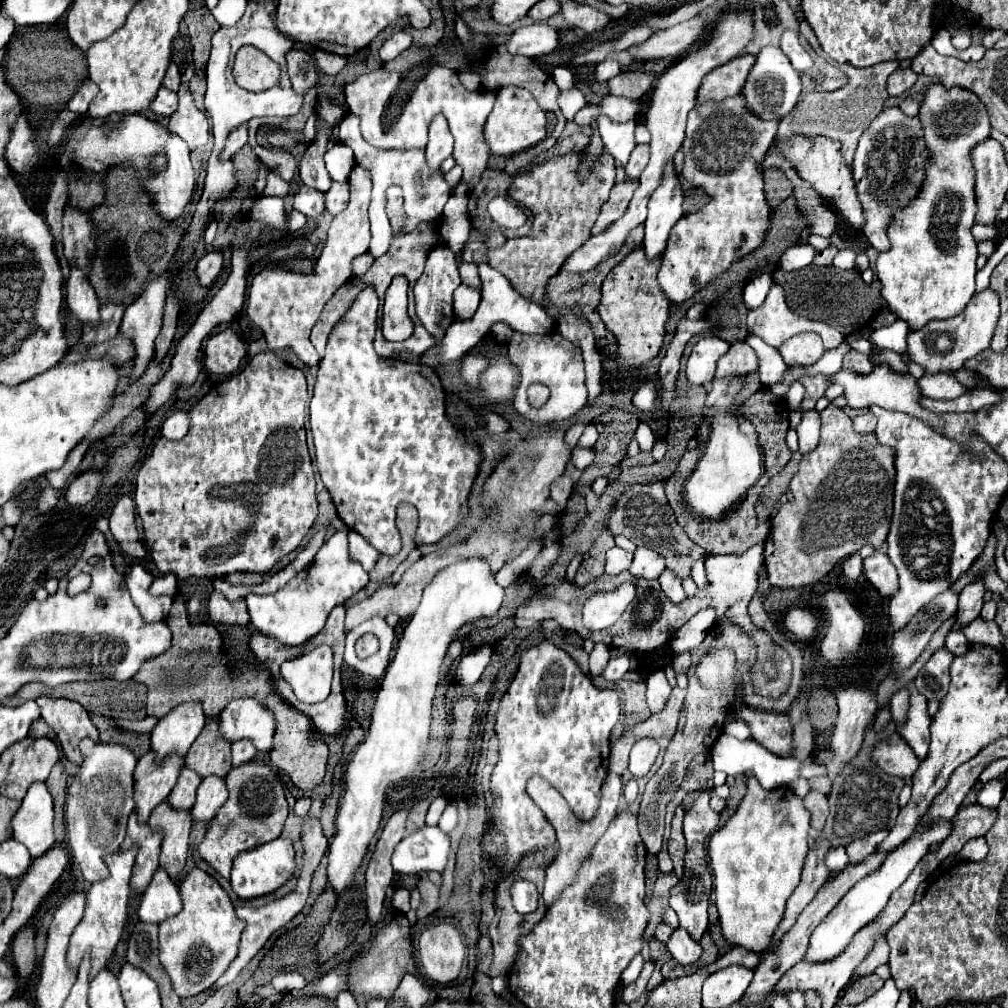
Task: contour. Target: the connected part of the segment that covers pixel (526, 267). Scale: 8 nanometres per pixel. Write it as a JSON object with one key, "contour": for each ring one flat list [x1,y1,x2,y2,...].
{"contour":[[569,153,537,165,529,173,517,175,509,187,509,195,533,213,531,235,507,239,503,247,489,251,487,263,503,273,515,291,539,305,543,303,547,281,557,273,561,263,591,237,593,223,615,181,615,161,611,155,603,155,603,161,597,163,593,175,583,183,575,177,577,163,579,153]]}

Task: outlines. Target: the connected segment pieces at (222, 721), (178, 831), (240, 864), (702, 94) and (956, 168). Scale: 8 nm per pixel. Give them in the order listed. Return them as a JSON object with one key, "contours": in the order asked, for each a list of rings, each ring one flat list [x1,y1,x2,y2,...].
{"contours":[[[237,699,231,701,217,717,219,733,229,743,239,739,249,739,257,749,269,751,275,733,275,719,267,707,257,699]],[[163,801,153,809,149,825,155,827,155,831,163,831,159,867,169,873,173,883,179,883,189,853,191,815,187,811,175,811,167,801]],[[275,839,271,843,255,847,251,851,239,853,235,857,233,869,231,869,231,887,233,887,233,891,241,899,253,899,253,897,259,897,259,895,273,893,275,889,279,889,291,877,293,867,295,867,293,855,295,855,295,849,285,839]],[[743,53,741,57,735,57,729,63,711,71,699,89,699,103,709,99,721,101,723,97,741,93,743,83,747,81,747,75,753,65,755,65,755,55]],[[931,83,925,87,923,91,923,101,921,101,921,107,919,107,919,121,923,123,923,139,925,139,925,147,929,151,929,159,925,163,925,179,917,191,917,195,905,205,905,207,899,207,891,219,891,227,887,229,887,237,889,237,889,243,891,247,887,251,881,251,879,257,877,257,877,277,881,281,881,295,883,299,889,303,889,309,899,317,899,319,905,319,909,323,909,329,919,329,923,327,925,323,929,323,931,319,947,319,947,317,955,317,959,315,959,311,963,311,963,307,967,305,967,301,973,297,975,293,975,259,977,259,977,243,971,235,971,227,975,223,975,213,977,213,977,205,975,205,975,171,971,171,971,147,975,147,975,143,983,143,983,139,989,137,991,133,991,125,989,125,989,115,987,115,987,109,983,107,983,101,973,93,973,91,967,91,963,87,943,87,941,83]]]}

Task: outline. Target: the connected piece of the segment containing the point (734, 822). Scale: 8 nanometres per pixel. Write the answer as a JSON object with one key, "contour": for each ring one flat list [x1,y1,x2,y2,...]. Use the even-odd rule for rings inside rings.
{"contour":[[747,779,747,793,731,819,717,829,707,845,715,885,715,905,725,939,761,953,783,917,785,901,799,885,803,861,809,851,807,835,811,813,791,787,765,791,757,779]]}

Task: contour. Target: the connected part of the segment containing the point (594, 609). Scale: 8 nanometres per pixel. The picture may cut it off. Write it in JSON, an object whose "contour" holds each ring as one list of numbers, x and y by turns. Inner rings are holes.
{"contour":[[623,583,609,593,595,591,583,607,583,623,589,631,601,631,601,617,621,617,625,607,635,599,635,585]]}

